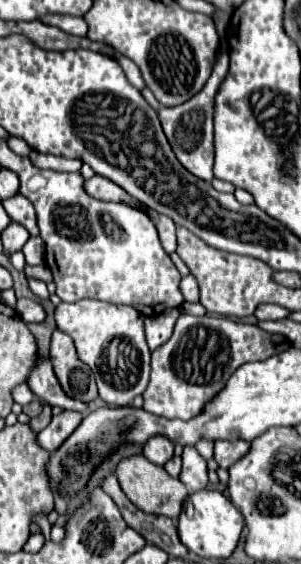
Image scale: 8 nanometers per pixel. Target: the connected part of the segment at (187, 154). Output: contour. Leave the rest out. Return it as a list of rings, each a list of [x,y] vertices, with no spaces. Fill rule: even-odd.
[[[219,52],[215,58],[211,78],[207,80],[207,84],[203,86],[203,90],[199,94],[195,94],[191,100],[187,100],[181,106],[159,110],[159,120],[161,120],[163,132],[171,144],[177,160],[183,164],[185,170],[189,170],[193,176],[197,176],[199,180],[205,180],[205,182],[213,180],[213,172],[211,172],[211,164],[213,164],[213,156],[215,156],[213,154],[213,96],[215,96],[219,84],[223,82],[227,68],[229,68],[229,56],[225,52]]]

